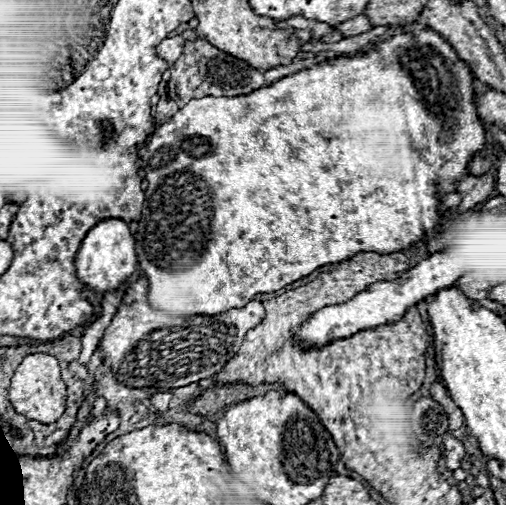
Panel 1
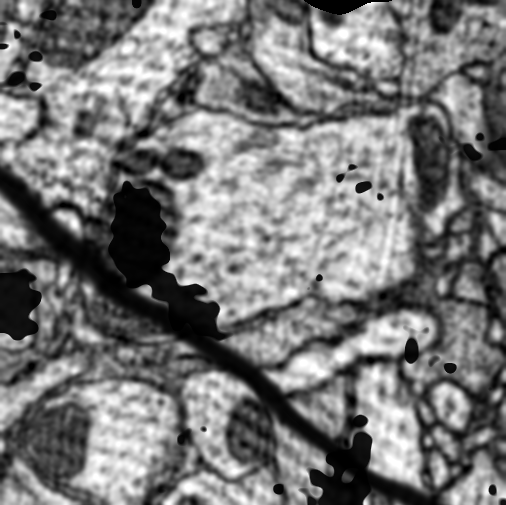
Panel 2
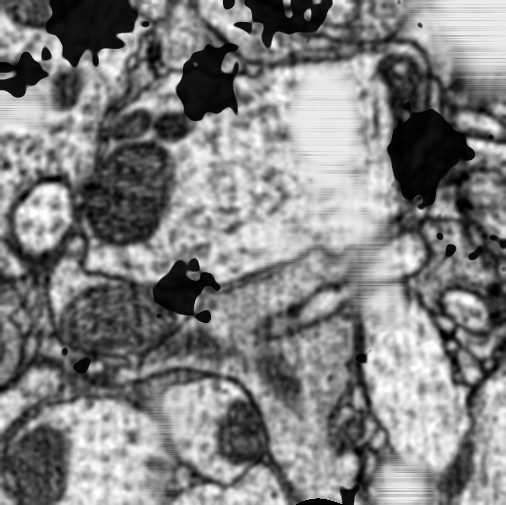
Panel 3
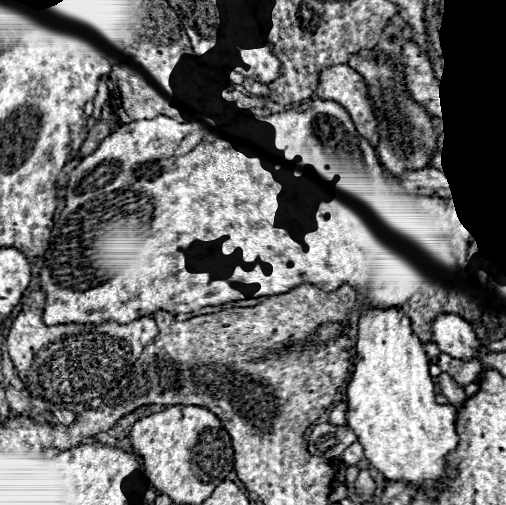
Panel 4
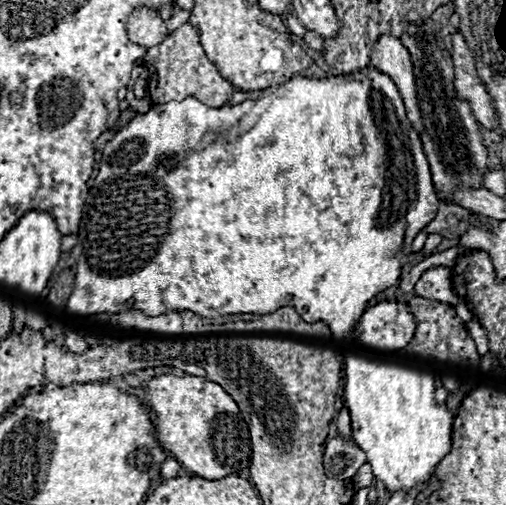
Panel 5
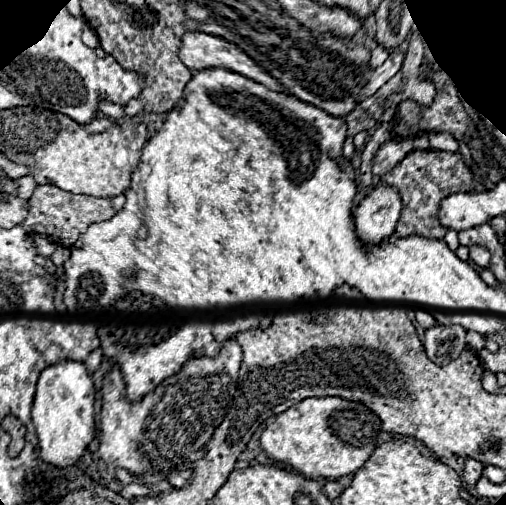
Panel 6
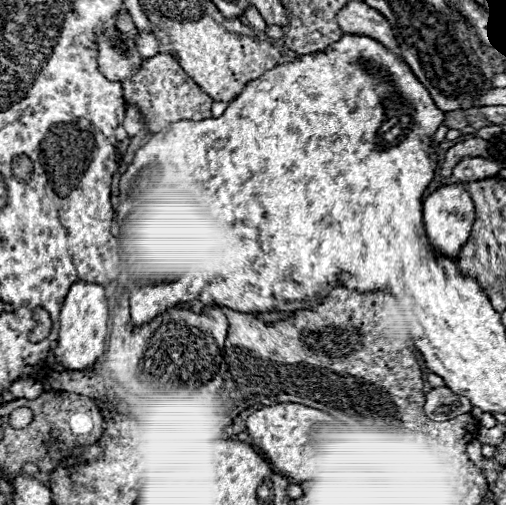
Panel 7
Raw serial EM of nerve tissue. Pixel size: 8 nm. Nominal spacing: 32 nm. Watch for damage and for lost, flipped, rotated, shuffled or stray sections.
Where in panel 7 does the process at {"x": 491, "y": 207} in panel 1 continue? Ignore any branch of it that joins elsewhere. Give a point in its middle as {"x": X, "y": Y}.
{"x": 471, "y": 167}

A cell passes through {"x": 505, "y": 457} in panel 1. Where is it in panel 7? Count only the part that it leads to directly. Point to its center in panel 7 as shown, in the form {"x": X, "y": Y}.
{"x": 324, "y": 150}

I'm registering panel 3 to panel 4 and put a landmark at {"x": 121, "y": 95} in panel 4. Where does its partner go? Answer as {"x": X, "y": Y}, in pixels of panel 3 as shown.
{"x": 159, "y": 49}

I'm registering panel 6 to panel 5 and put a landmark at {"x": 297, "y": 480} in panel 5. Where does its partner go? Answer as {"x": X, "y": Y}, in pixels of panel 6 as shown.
{"x": 424, "y": 391}

